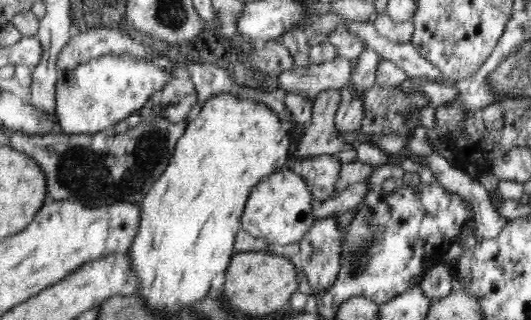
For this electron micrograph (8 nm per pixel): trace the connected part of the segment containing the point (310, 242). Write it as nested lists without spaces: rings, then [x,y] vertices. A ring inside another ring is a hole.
[[[338,214],[316,220],[299,241],[297,265],[314,289],[328,289],[342,265],[339,259]]]

